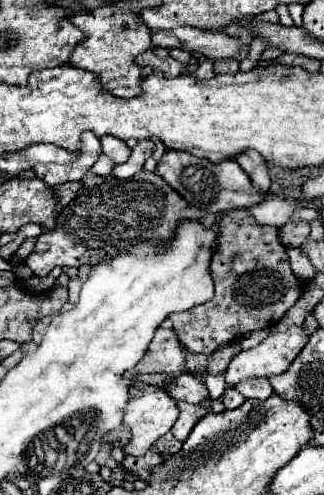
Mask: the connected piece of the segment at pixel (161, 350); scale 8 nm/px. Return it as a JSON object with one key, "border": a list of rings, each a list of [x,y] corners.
{"border":[[[159,327],[155,331],[155,341],[149,343],[149,351],[145,353],[145,359],[137,364],[137,367],[129,373],[129,377],[137,375],[169,375],[169,377],[177,377],[183,373],[185,369],[185,357],[187,351],[185,347],[179,343],[177,335],[173,329],[165,329]]]}

